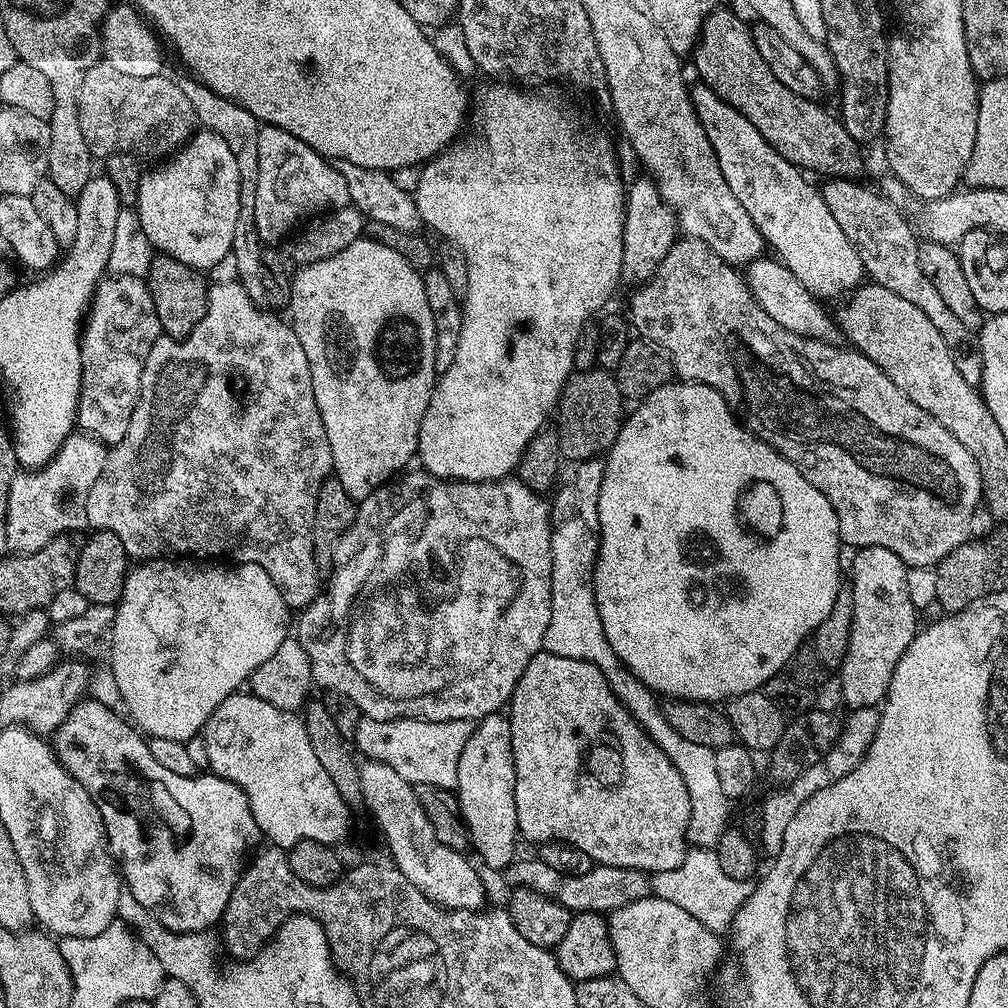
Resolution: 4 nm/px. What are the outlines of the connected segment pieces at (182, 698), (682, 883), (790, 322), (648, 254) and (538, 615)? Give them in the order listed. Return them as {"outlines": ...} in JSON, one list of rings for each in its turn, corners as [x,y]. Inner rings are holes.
{"outlines":[[[[153,558],[147,562],[140,562],[129,571],[124,580],[124,589],[115,609],[116,617],[110,629],[112,680],[116,683],[116,692],[120,695],[121,702],[124,703],[123,711],[126,713],[127,719],[148,738],[174,738],[188,741],[192,736],[197,735],[215,708],[226,697],[237,691],[249,679],[252,672],[258,670],[278,650],[278,646],[281,646],[282,642],[290,636],[288,603],[282,598],[278,586],[274,586],[270,574],[266,574],[266,570],[262,570],[262,566],[257,564],[236,562],[229,566],[224,562],[197,562],[192,558],[180,558],[175,562],[168,558]]],[[[689,847],[682,866],[657,872],[650,880],[650,892],[653,897],[677,903],[687,913],[698,918],[706,929],[717,934],[727,933],[731,929],[732,920],[746,902],[746,898],[750,898],[753,887],[752,880],[729,878],[722,870],[715,851],[710,848]]],[[[768,259],[752,260],[746,266],[746,283],[758,307],[764,310],[770,318],[774,318],[778,326],[794,334],[811,340],[820,340],[824,344],[839,345],[842,333],[837,328],[835,319],[829,313],[828,316],[824,313],[820,306],[821,301],[813,296],[810,290],[806,290],[806,286],[802,286],[802,282],[798,282],[798,278],[794,278],[791,270],[785,264],[781,264],[779,259]]],[[[651,178],[636,180],[627,185],[624,198],[624,233],[622,242],[622,270],[621,281],[636,280],[643,282],[656,272],[662,258],[676,244],[678,239],[678,225],[676,214],[662,198],[656,181]]],[[[421,470],[419,472],[406,472],[399,475],[396,478],[396,486],[398,486],[398,488],[389,488],[387,484],[384,484],[382,487],[376,488],[375,491],[366,497],[366,499],[359,501],[354,522],[348,527],[350,538],[346,540],[344,548],[362,548],[362,550],[357,550],[358,554],[354,554],[352,560],[346,562],[342,568],[334,568],[329,582],[327,579],[326,587],[320,593],[317,593],[315,599],[313,599],[307,607],[301,609],[301,612],[297,615],[299,618],[297,626],[296,623],[294,626],[294,634],[298,642],[304,647],[304,652],[308,661],[307,671],[310,675],[312,674],[313,678],[316,679],[322,687],[324,687],[324,690],[327,690],[328,692],[337,692],[339,696],[350,698],[350,702],[354,702],[354,706],[358,706],[358,710],[364,716],[369,716],[375,720],[402,720],[411,718],[414,720],[429,720],[430,722],[450,722],[451,720],[471,720],[473,722],[483,721],[485,716],[499,713],[501,709],[503,709],[500,707],[502,707],[503,704],[505,707],[505,705],[511,701],[512,692],[518,686],[518,678],[522,678],[522,670],[526,670],[528,663],[536,657],[536,653],[541,651],[544,646],[546,626],[550,622],[550,574],[552,573],[550,542],[552,541],[552,530],[554,527],[550,519],[549,501],[545,499],[541,493],[529,490],[529,488],[524,485],[523,480],[519,478],[505,478],[502,480],[494,480],[486,484],[475,484],[474,482],[466,482],[465,480],[440,481]],[[406,498],[418,498],[416,502],[420,502],[420,504],[424,502],[424,506],[420,508],[420,514],[430,514],[430,516],[434,516],[434,518],[426,518],[426,520],[430,520],[430,522],[426,522],[426,524],[428,524],[428,534],[430,534],[430,538],[432,538],[432,540],[436,538],[436,540],[434,540],[436,544],[438,544],[438,540],[442,540],[440,546],[436,546],[436,544],[432,544],[430,548],[424,546],[424,516],[414,516],[414,510],[412,510],[412,520],[406,524]],[[402,562],[404,562],[404,564],[406,564],[406,562],[408,562],[408,564],[412,562],[412,566],[418,564],[418,570],[416,570],[416,572],[418,572],[418,578],[416,578],[416,582],[410,582],[410,580],[414,580],[414,578],[400,578],[400,564],[402,564]]]]}

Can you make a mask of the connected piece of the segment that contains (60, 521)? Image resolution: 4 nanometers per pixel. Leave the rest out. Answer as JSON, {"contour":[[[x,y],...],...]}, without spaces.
{"contour":[[[73,434],[52,455],[52,461],[44,465],[42,474],[35,470],[17,471],[16,477],[28,482],[26,502],[14,502],[14,496],[8,496],[7,547],[16,554],[36,552],[55,536],[79,533],[80,527],[88,524],[88,495],[102,474],[105,459],[105,445],[94,443],[91,437]]]}

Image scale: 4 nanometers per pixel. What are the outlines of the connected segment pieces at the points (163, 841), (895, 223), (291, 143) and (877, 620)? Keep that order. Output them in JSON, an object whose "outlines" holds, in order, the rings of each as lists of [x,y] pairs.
{"outlines":[[[[81,699],[80,703],[72,707],[68,717],[61,724],[56,725],[56,731],[51,737],[50,743],[55,748],[56,757],[60,759],[64,769],[78,782],[82,782],[82,786],[86,786],[86,794],[90,794],[90,798],[94,798],[94,802],[98,806],[98,814],[102,814],[108,850],[118,865],[118,871],[123,883],[126,885],[127,895],[129,892],[140,903],[137,905],[143,911],[152,912],[163,928],[168,929],[170,932],[200,934],[208,930],[204,928],[210,927],[211,924],[219,925],[226,906],[230,902],[230,894],[234,890],[236,879],[240,877],[240,873],[246,867],[246,857],[257,847],[256,840],[261,839],[260,827],[254,822],[254,814],[250,810],[250,802],[246,802],[246,794],[238,786],[234,786],[234,782],[226,782],[221,776],[211,774],[183,776],[165,770],[154,759],[154,754],[150,754],[148,740],[119,711],[116,713],[114,709],[107,708],[100,700],[88,699]]],[[[852,178],[829,179],[825,183],[828,185],[823,185],[822,195],[830,214],[834,214],[834,222],[838,222],[838,226],[842,226],[842,234],[846,234],[846,238],[850,238],[850,242],[856,245],[858,254],[864,263],[867,279],[871,283],[886,286],[886,290],[894,290],[894,294],[902,294],[902,298],[906,298],[906,302],[918,306],[922,310],[922,314],[926,314],[926,318],[930,318],[930,322],[934,322],[938,334],[942,334],[942,342],[946,342],[946,350],[950,350],[950,358],[954,358],[954,366],[958,368],[958,374],[962,374],[962,378],[966,378],[966,382],[975,386],[979,385],[982,378],[980,337],[966,326],[962,326],[961,320],[951,312],[950,306],[946,306],[946,302],[942,302],[938,290],[934,290],[932,279],[922,270],[922,266],[918,266],[918,236],[913,225],[911,223],[908,225],[904,221],[902,214],[904,212],[891,204],[879,191],[871,192],[866,185],[856,183],[860,182]]],[[[264,126],[258,132],[258,190],[254,194],[254,226],[258,226],[261,245],[276,244],[299,220],[319,217],[338,211],[350,204],[346,190],[346,178],[319,152],[315,152],[306,142],[294,138],[281,128]]],[[[870,546],[859,549],[852,560],[852,581],[854,594],[854,618],[850,630],[850,646],[846,646],[844,660],[840,663],[840,696],[848,703],[849,709],[875,708],[883,705],[888,694],[890,678],[906,654],[910,642],[916,637],[918,609],[910,600],[906,588],[908,565],[886,550],[886,546]]]]}

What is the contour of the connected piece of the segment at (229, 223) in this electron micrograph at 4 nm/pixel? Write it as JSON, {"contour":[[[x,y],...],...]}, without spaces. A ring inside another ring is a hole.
{"contour":[[[200,130],[192,139],[157,168],[152,168],[140,177],[140,189],[134,209],[140,216],[146,238],[157,253],[178,258],[186,266],[209,270],[228,252],[232,251],[234,226],[238,223],[238,165],[234,154],[226,147],[226,142],[214,132]]]}

